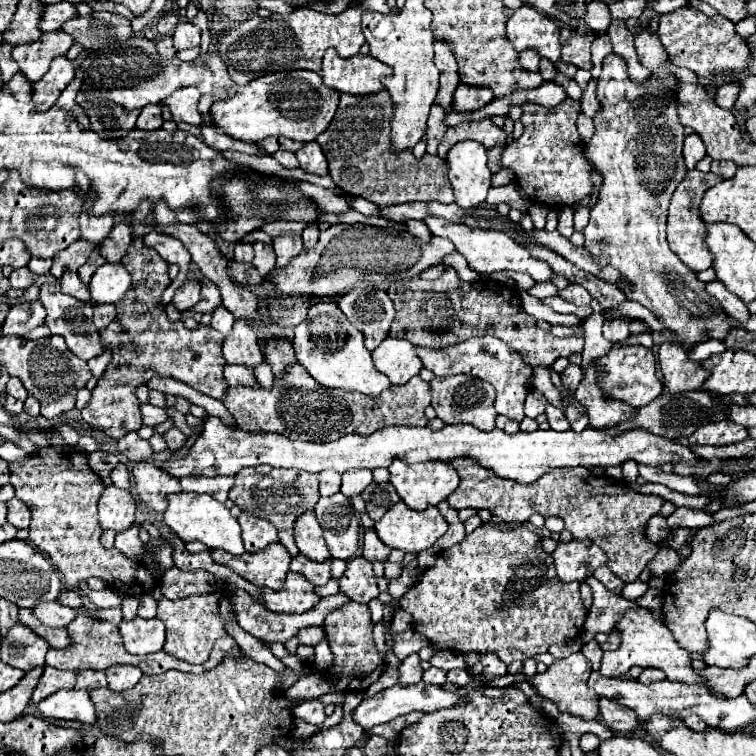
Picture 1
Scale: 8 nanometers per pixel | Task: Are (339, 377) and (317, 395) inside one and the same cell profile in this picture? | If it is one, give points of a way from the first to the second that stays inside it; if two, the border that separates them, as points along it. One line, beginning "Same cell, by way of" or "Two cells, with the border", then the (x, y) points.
Two cells, with the border (298, 363), (304, 366), (308, 374), (318, 384), (326, 388), (360, 393), (365, 397), (373, 398)

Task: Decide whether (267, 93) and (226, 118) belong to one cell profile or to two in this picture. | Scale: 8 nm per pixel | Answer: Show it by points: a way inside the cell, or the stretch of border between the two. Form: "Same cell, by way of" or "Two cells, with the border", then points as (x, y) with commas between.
Same cell, by way of (249, 112)

